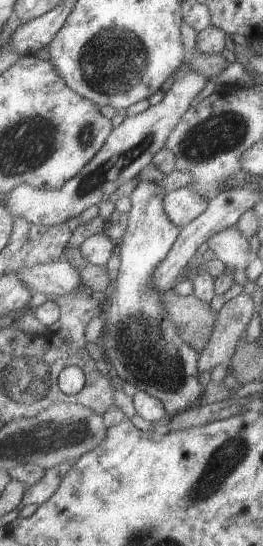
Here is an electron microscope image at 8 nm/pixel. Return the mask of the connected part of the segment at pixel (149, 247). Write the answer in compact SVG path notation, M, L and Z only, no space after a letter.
M156 180L138 181L130 194L129 217L125 223L127 231L118 241L118 254L120 256L120 268L115 281L115 289L107 300L104 317L107 326L103 333L100 348L104 358L112 366L117 375L125 382L137 386L137 390L144 390L154 397L162 400L167 415L174 416L180 409L190 408L204 397L204 385L200 383L199 360L201 353L194 349L181 336L175 321L163 306L163 295L166 292L158 292L149 285L149 279L156 268L169 256L176 240L181 236L182 227L176 225L166 213L165 199L167 191Z

